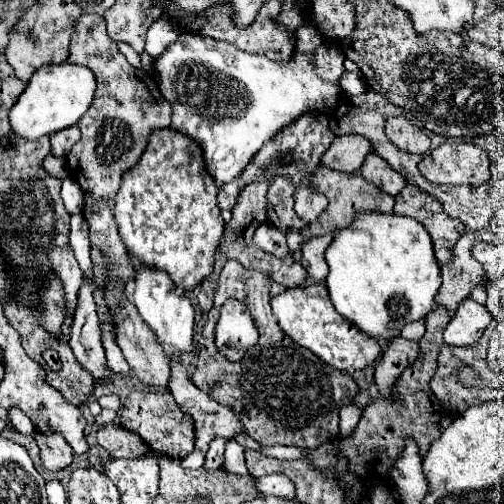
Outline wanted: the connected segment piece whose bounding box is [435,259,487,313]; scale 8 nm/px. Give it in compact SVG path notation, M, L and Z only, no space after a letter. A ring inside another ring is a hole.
M451 259L447 271L441 271L441 287L435 295L435 307L443 307L449 313L469 297L469 291L477 285L485 285L485 273L475 259Z

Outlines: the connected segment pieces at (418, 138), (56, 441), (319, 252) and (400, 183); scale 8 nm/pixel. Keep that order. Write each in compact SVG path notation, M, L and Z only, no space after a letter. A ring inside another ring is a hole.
M391 117L385 125L385 131L389 135L389 139L407 153L427 153L429 151L429 137L415 129L411 121L407 121L405 117Z
M35 433L35 441L41 449L41 463L47 471L61 471L73 463L73 451L59 433Z
M327 233L321 237L315 237L305 243L301 265L307 271L307 277L313 281L323 281L327 277L327 263L325 263L325 249L329 247L335 233Z
M369 153L363 163L363 177L375 185L379 185L385 193L397 195L405 187L405 179L401 173L389 167L377 153Z

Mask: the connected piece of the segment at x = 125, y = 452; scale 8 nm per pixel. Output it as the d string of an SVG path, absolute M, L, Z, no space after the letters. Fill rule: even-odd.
M103 425L97 431L97 443L113 457L123 459L137 459L147 455L147 445L139 439L139 435L123 429L121 425Z

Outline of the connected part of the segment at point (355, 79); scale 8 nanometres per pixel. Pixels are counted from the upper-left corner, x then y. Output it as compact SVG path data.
M353 73L353 75L343 75L341 79L341 87L347 95L359 95L365 91L365 83L361 79L359 73Z

